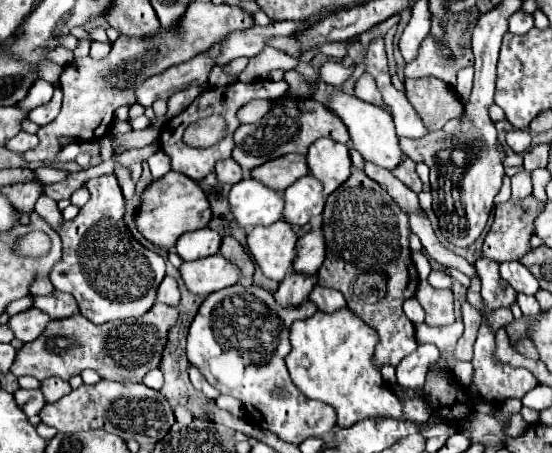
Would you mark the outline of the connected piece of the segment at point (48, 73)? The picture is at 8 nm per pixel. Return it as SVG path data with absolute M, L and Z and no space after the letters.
M50 61L50 63L46 63L46 67L42 67L40 75L42 75L42 79L46 79L48 83L58 85L62 71L64 71L64 67L60 67L60 65L56 65L56 63L52 63L52 61Z

